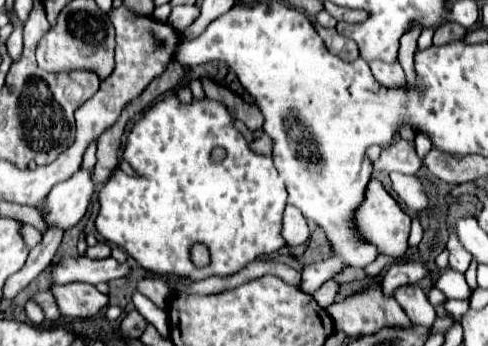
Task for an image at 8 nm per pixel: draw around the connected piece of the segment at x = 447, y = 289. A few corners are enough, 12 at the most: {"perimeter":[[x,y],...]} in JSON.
{"perimeter":[[444,273],[435,286],[447,298],[467,298],[463,273]]}

